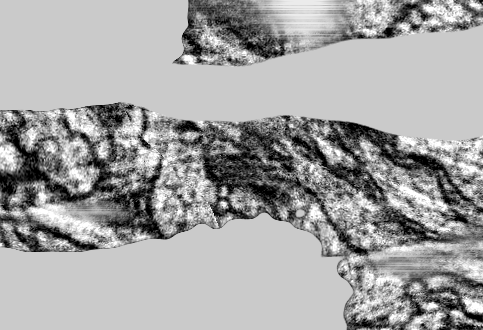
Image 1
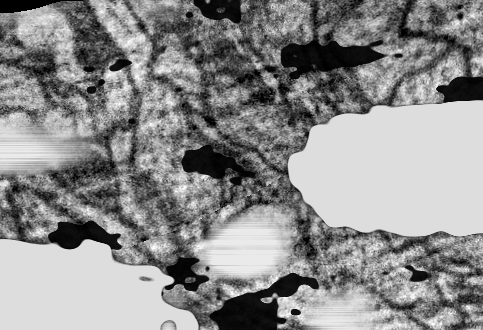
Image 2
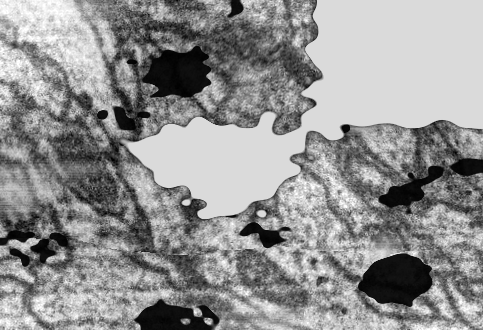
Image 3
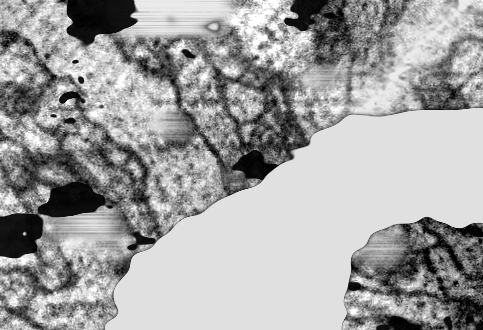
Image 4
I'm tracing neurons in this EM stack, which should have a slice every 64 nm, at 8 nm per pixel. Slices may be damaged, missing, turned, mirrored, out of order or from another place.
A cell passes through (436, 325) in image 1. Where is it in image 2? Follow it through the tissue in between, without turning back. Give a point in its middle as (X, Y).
(443, 317)

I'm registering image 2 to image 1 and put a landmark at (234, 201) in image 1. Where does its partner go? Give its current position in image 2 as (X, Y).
(264, 196)

